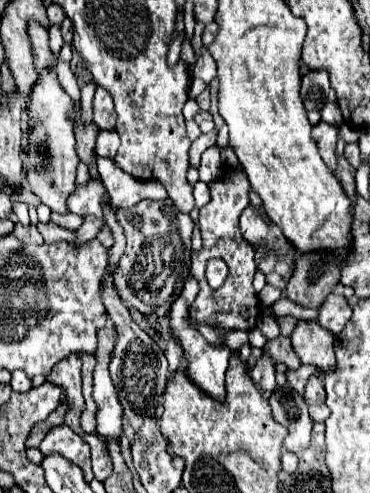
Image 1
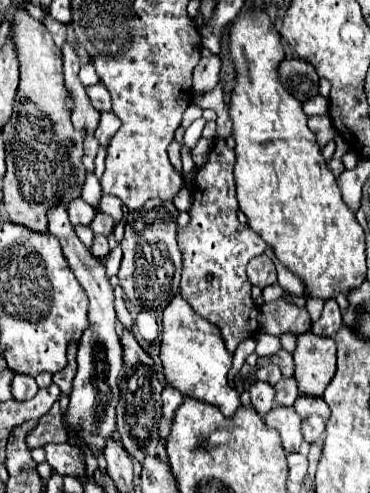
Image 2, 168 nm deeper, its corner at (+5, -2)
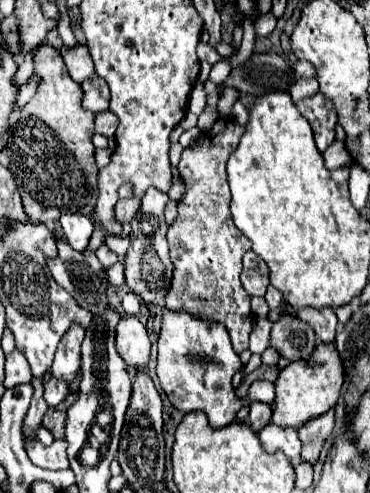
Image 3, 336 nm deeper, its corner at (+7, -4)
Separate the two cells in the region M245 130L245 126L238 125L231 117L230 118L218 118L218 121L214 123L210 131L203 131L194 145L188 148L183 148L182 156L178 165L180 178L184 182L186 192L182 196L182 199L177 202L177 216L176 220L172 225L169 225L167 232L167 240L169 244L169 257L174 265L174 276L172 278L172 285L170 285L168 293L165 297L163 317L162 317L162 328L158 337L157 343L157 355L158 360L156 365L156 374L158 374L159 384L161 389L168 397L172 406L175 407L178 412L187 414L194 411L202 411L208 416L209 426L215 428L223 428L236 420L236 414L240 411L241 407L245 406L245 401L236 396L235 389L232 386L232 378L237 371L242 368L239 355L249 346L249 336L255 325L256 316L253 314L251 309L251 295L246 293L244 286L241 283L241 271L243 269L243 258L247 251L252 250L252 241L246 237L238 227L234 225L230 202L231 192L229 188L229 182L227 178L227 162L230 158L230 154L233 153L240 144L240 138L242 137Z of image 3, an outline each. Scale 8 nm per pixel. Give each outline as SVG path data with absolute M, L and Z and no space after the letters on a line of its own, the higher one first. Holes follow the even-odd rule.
M231 117L218 118L212 129L203 131L194 145L183 148L178 170L186 192L177 202L176 220L169 225L167 232L169 257L174 265L174 276L163 305L170 311L182 311L204 319L204 322L222 323L228 330L233 352L238 355L248 349L249 336L256 320L251 309L251 295L246 293L241 283L244 254L251 251L253 245L252 241L233 223L230 209L231 192L227 178L228 158L240 144L244 130L245 126L238 125Z
M163 308L162 328L158 337L156 374L158 374L161 389L168 397L172 406L178 412L187 414L194 411L202 411L208 416L209 426L223 428L236 420L236 414L245 401L236 396L232 386L232 378L242 368L240 357L233 352L228 330L222 323L204 322L204 319L196 318L182 311L170 311Z

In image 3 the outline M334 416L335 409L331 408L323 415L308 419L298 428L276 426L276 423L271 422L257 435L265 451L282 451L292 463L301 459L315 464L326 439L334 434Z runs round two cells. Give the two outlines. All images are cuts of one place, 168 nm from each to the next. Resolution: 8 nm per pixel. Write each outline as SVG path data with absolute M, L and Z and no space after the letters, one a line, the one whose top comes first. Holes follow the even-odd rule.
M331 408L323 415L308 419L307 423L298 426L299 439L302 442L301 460L310 464L317 462L326 439L334 434L334 416L335 409Z
M271 422L257 432L257 435L265 451L282 451L292 463L300 460L302 442L297 428L276 426L276 423Z

